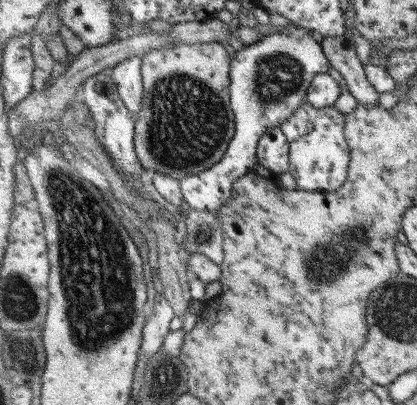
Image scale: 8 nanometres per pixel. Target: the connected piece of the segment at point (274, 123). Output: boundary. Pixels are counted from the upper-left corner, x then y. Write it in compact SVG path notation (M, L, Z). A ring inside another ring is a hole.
M296 24L282 29L271 29L270 32L262 31L262 37L252 44L245 47L236 45L232 48L229 88L237 123L235 136L221 162L202 174L192 175L181 180L181 191L191 208L199 211L219 212L226 206L229 199L233 197L234 184L259 164L257 152L261 139L269 133L270 129L280 127L281 123L297 113L304 104L302 101L304 101L304 97L307 97L310 86L313 85L313 79L321 73L328 73L331 66L331 61L326 55L323 45L312 37L311 30L300 28Z

